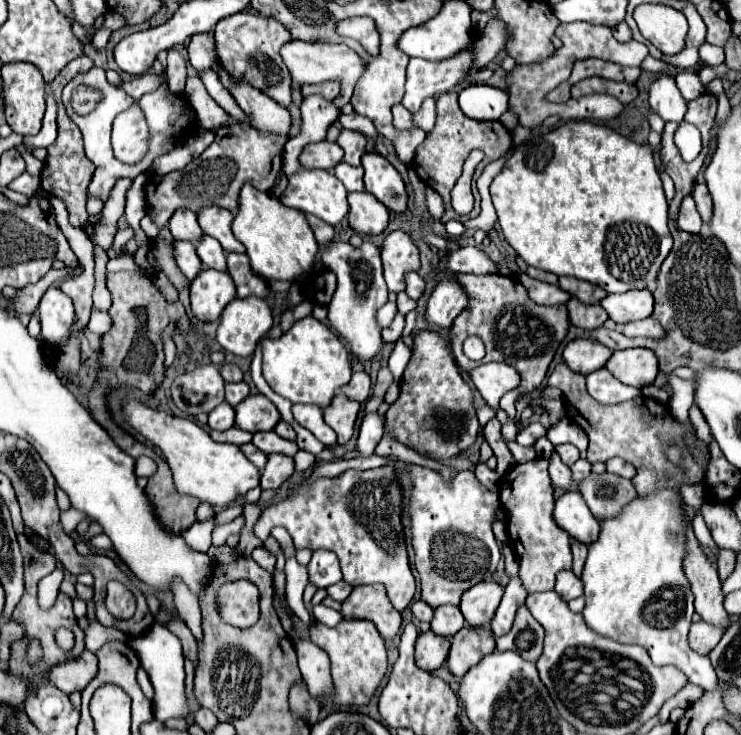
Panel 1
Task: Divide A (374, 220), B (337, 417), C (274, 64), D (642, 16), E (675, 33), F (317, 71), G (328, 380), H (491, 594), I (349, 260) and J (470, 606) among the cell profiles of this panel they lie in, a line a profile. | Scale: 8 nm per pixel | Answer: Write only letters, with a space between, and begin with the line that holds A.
A
B
C
D E
F
G
H J
I

